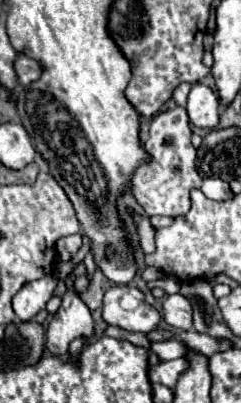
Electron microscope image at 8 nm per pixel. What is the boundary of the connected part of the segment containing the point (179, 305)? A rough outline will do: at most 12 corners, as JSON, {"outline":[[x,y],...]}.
{"outline":[[181,294],[165,296],[163,318],[179,330],[193,326]]}

